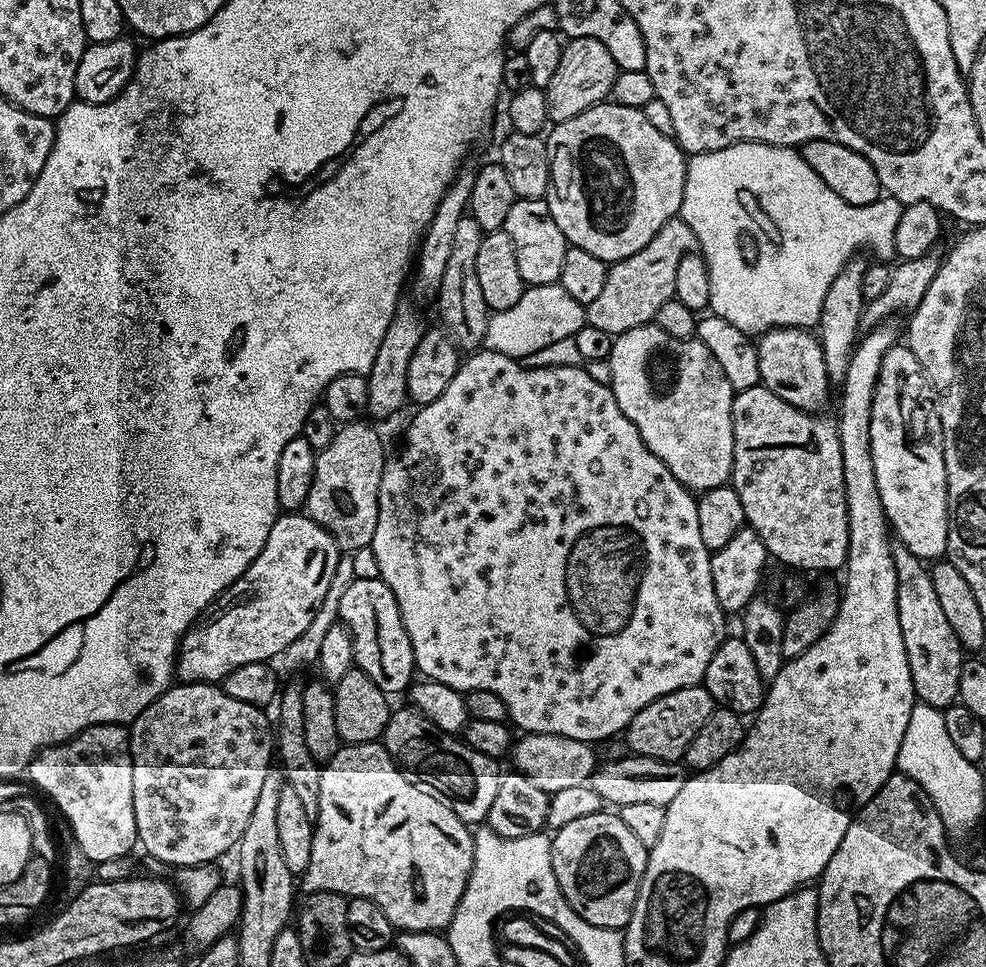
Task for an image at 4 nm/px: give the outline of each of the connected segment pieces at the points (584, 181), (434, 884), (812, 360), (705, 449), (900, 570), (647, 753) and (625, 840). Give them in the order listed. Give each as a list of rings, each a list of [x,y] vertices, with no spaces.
[[[611,102],[596,104],[574,118],[566,118],[566,122],[552,124],[546,139],[552,157],[552,186],[548,189],[546,199],[550,206],[550,214],[554,214],[554,222],[558,222],[558,230],[562,230],[571,247],[587,250],[588,253],[594,254],[594,258],[602,258],[605,262],[615,262],[622,258],[630,258],[630,254],[638,254],[638,250],[642,250],[642,246],[646,246],[646,242],[650,242],[650,238],[654,238],[654,234],[658,234],[658,230],[662,230],[666,222],[677,219],[686,186],[686,153],[673,137],[662,134],[657,127],[653,127],[643,110]]]
[[[377,742],[374,744],[344,744],[338,750],[338,754],[334,754],[334,758],[330,758],[328,763],[323,765],[320,769],[321,772],[321,789],[319,791],[318,801],[318,814],[314,819],[314,827],[312,830],[312,849],[310,850],[310,866],[306,866],[306,870],[302,873],[302,888],[305,893],[310,892],[339,892],[341,896],[345,898],[360,897],[362,899],[369,899],[370,902],[374,902],[381,908],[382,913],[389,919],[393,929],[403,930],[406,932],[440,932],[447,929],[449,922],[452,920],[453,914],[456,912],[457,906],[460,904],[462,894],[466,890],[468,885],[468,879],[472,873],[472,867],[474,866],[474,850],[476,849],[476,842],[474,839],[474,832],[469,825],[462,822],[462,818],[458,818],[458,814],[454,814],[454,810],[450,810],[450,806],[441,797],[431,793],[426,788],[421,788],[418,784],[412,784],[409,782],[408,777],[396,767],[396,763],[390,758],[390,754],[384,749],[383,743]]]
[[[802,328],[768,329],[756,344],[757,366],[764,387],[778,394],[782,402],[790,402],[790,406],[803,412],[820,414],[828,404],[830,377],[824,357],[825,345],[812,335],[811,331]]]
[[[654,322],[643,324],[634,330],[626,330],[612,341],[611,390],[622,414],[638,426],[642,442],[689,490],[709,492],[732,479],[734,458],[734,434],[732,433],[732,398],[734,391],[722,366],[714,355],[697,338],[683,340],[666,334]]]
[[[893,539],[892,557],[894,570],[898,574],[898,626],[902,629],[903,646],[906,648],[907,662],[910,663],[911,684],[919,703],[943,710],[957,701],[958,677],[964,661],[964,650],[955,638],[946,613],[934,595],[934,582],[929,565],[910,554],[910,550],[906,550],[906,546],[898,539]]]
[[[700,684],[679,688],[650,702],[650,706],[642,706],[626,729],[629,753],[659,760],[683,761],[690,742],[694,742],[694,734],[702,730],[713,707],[712,696]]]
[[[612,810],[586,814],[586,818],[555,829],[551,841],[554,878],[558,878],[568,905],[594,926],[627,928],[648,865],[649,848],[638,842],[626,822]]]

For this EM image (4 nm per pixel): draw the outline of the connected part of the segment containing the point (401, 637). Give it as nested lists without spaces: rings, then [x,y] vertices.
[[[362,578],[350,582],[342,596],[339,619],[352,635],[355,667],[370,674],[383,692],[395,694],[413,683],[416,659],[410,646],[410,634],[406,634],[406,626],[402,626],[398,602],[384,580]]]

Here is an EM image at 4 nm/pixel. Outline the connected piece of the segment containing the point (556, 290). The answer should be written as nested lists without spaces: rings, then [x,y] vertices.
[[[559,282],[555,284],[534,284],[525,287],[522,298],[518,298],[518,302],[514,306],[510,306],[510,310],[495,313],[494,330],[485,334],[483,347],[490,352],[526,358],[530,354],[550,346],[550,342],[558,342],[567,336],[575,337],[576,331],[584,327],[585,323],[585,305],[574,302],[574,298],[570,298],[570,294],[566,294],[566,290]]]

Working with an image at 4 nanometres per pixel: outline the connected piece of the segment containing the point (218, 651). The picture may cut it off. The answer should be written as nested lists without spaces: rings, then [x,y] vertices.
[[[307,514],[277,515],[276,524],[270,530],[270,538],[266,538],[266,546],[262,546],[258,558],[254,558],[254,562],[249,568],[222,595],[212,601],[208,611],[180,639],[180,647],[176,654],[175,675],[186,684],[222,682],[226,678],[226,674],[230,674],[230,670],[238,670],[238,666],[246,666],[246,662],[268,662],[273,659],[271,656],[279,657],[306,630],[306,626],[309,626],[314,618],[315,612],[322,604],[324,597],[326,597],[326,590],[330,589],[330,580],[334,575],[335,568],[338,566],[341,555],[341,550],[330,533],[322,526],[318,526],[318,522],[311,520]]]

